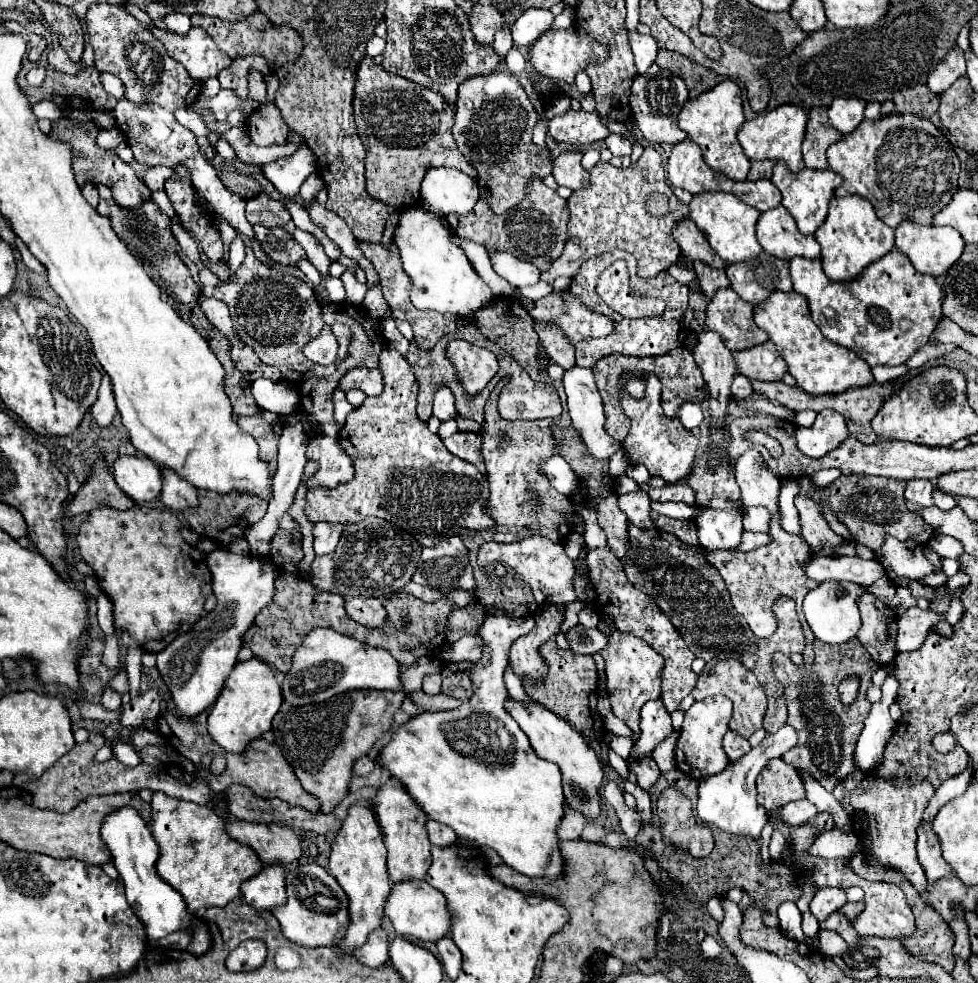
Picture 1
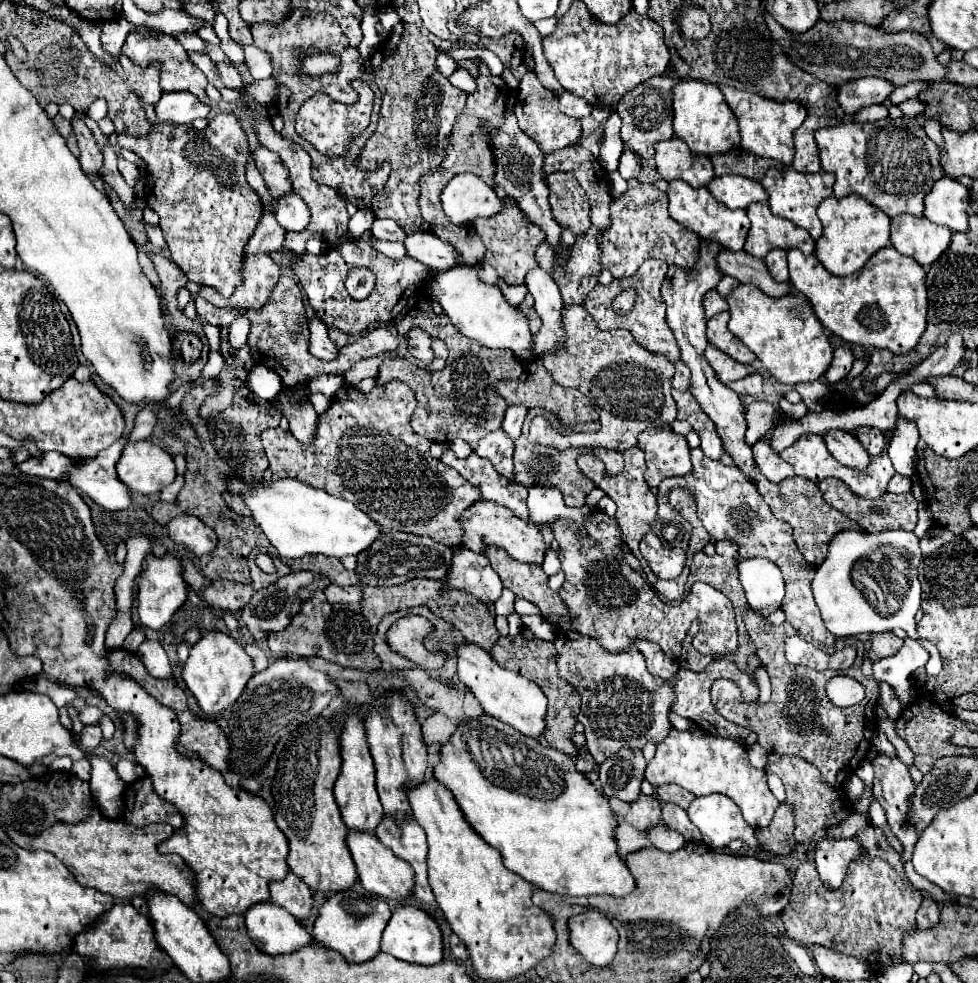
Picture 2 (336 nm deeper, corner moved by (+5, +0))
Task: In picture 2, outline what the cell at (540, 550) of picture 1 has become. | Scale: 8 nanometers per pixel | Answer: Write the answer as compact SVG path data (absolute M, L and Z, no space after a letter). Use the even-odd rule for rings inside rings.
M482 499L476 505L472 505L472 509L468 509L468 513L464 513L464 517L460 517L460 523L464 527L462 545L472 549L472 551L482 551L484 545L494 543L494 545L506 549L508 555L514 557L516 561L530 563L530 565L542 565L544 563L544 553L548 547L542 539L540 529L532 523L520 521L510 509L506 509L502 505L492 505L490 501Z

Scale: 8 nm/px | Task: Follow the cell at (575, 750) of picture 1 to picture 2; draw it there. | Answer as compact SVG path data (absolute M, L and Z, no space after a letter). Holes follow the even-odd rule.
M466 643L466 645L458 645L458 679L470 687L470 691L474 693L474 697L480 701L482 709L500 719L502 723L512 725L514 729L518 729L520 733L532 737L532 739L542 739L546 727L546 695L526 677L506 671L502 669L496 661L492 661L490 653L480 649L478 645Z

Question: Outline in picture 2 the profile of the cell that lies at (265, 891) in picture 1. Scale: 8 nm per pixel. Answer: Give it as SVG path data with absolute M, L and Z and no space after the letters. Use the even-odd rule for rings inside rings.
M270 901L256 903L244 915L250 939L264 953L282 955L312 943L304 925L280 905L272 905Z

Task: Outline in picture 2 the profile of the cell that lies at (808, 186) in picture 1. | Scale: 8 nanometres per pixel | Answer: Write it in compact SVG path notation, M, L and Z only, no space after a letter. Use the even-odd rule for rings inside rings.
M768 169L768 173L762 179L762 187L770 195L768 203L770 203L772 213L806 229L812 235L812 239L820 237L822 233L822 223L816 215L816 207L820 205L820 201L832 195L832 185L834 185L834 173L826 173L826 171L816 173L816 175L804 175L796 169L784 169L784 171Z

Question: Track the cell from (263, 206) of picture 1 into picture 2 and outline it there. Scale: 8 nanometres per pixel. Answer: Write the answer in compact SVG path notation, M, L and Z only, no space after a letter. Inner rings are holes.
M264 213L258 227L256 227L256 233L250 237L244 251L246 251L246 255L272 253L282 247L284 235L286 235L286 231L280 227L276 217L272 213Z

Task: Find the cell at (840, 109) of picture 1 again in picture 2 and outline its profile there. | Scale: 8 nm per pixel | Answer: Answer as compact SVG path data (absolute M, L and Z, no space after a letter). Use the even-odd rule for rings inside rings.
M876 77L846 81L838 91L838 103L846 115L854 115L868 105L882 103L892 93L892 89L894 85L890 81L882 81Z

